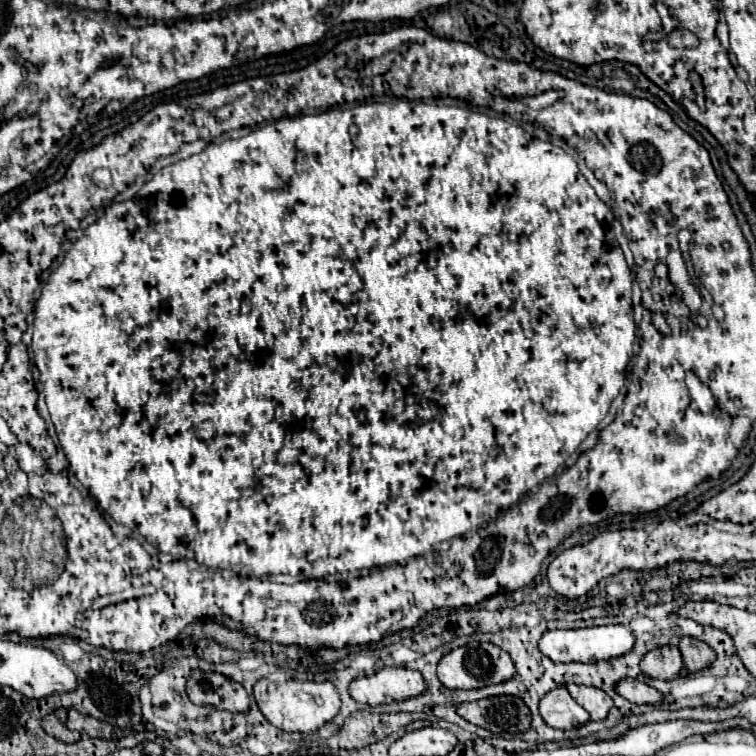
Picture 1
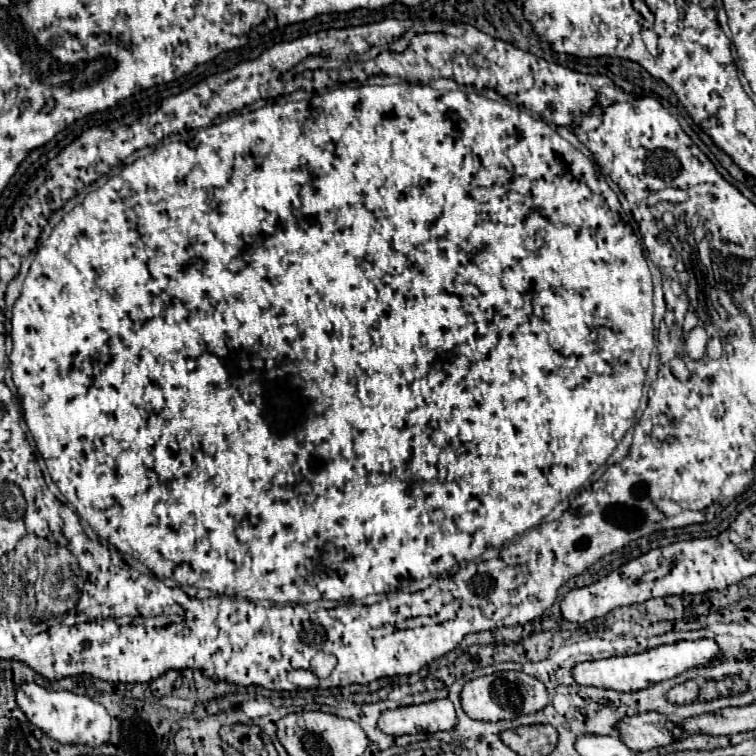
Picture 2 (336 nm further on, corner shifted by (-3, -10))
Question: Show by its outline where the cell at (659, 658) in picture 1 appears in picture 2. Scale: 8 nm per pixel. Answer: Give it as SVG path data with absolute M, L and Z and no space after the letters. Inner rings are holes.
M687 680L671 688L671 692L667 692L667 700L671 704L691 704L697 700L697 694L699 694L699 684L693 680Z

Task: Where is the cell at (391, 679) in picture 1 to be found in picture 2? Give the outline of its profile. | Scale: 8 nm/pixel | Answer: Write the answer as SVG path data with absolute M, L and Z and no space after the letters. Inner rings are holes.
M435 700L419 706L403 706L387 710L379 718L379 728L389 736L403 734L435 734L439 730L453 730L457 726L457 714L451 700Z

